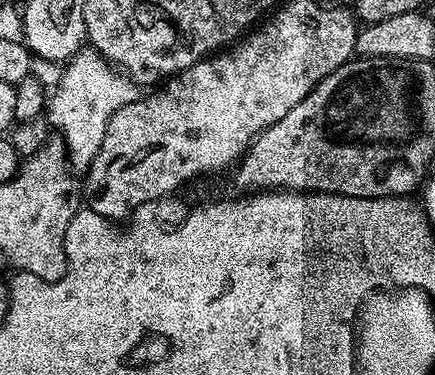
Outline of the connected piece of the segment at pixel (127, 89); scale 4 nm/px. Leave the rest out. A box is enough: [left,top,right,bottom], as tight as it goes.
[46,47,137,171]

